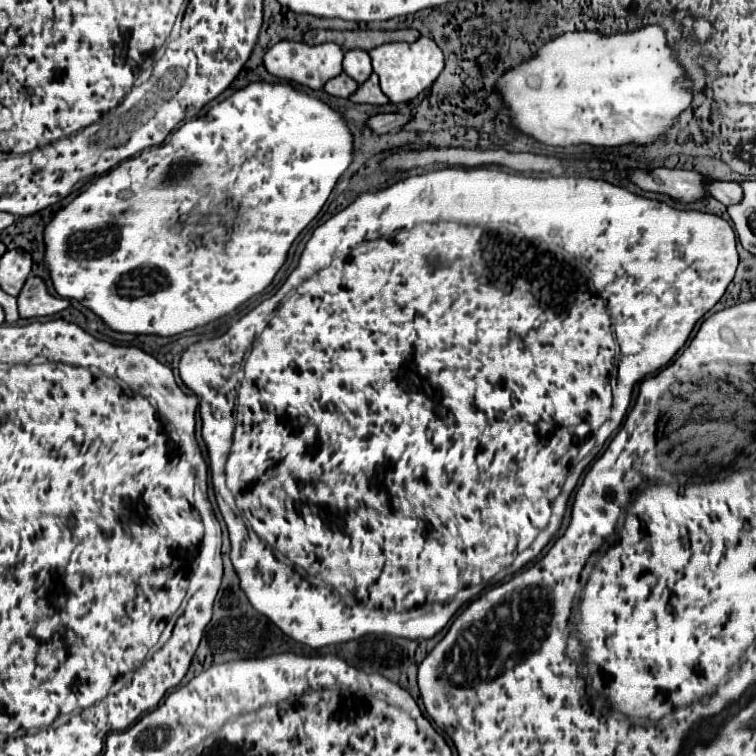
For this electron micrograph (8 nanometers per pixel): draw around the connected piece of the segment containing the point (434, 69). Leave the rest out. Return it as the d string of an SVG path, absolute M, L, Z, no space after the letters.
M419 37L415 43L387 43L369 51L373 73L381 79L381 91L391 103L403 103L415 99L421 91L429 89L443 71L443 53L429 37Z

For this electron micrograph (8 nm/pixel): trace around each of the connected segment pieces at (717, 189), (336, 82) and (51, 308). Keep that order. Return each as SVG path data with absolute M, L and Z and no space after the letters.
M709 181L709 193L723 203L725 207L737 205L743 199L743 189L739 183L727 183L727 181Z
M341 73L341 75L333 77L333 79L329 79L323 89L325 89L329 95L333 95L333 97L349 97L349 95L357 89L357 83L355 83L349 75Z
M29 277L17 295L17 305L19 305L19 317L21 319L33 319L33 317L43 317L43 315L55 315L63 309L69 307L67 299L55 297L47 291L43 279L39 277Z

